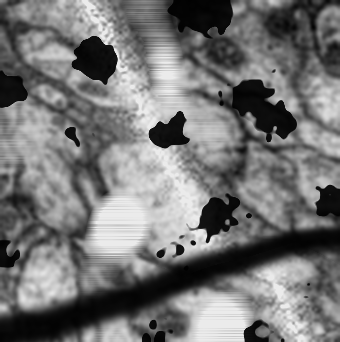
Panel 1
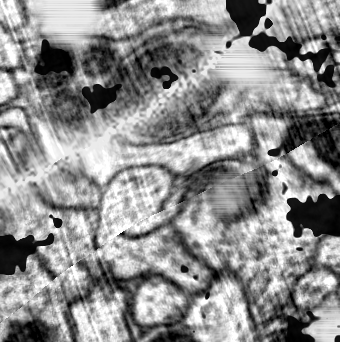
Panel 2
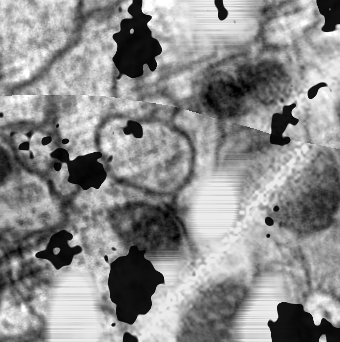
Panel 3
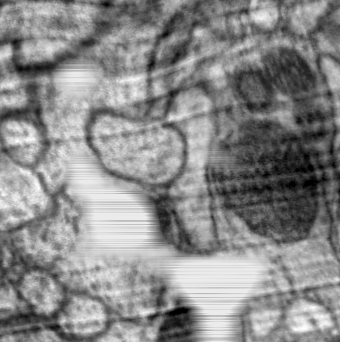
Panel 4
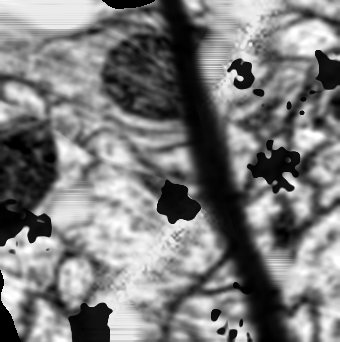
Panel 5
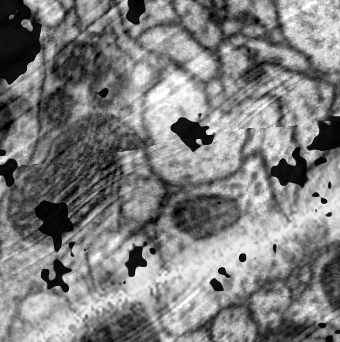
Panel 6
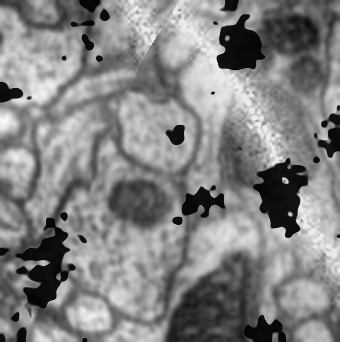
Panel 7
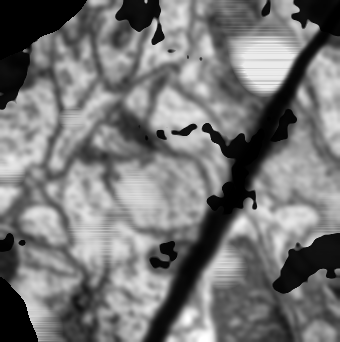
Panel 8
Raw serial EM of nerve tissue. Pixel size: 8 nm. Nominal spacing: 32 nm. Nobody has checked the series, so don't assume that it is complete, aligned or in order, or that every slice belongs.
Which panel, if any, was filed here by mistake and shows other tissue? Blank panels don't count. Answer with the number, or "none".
1

